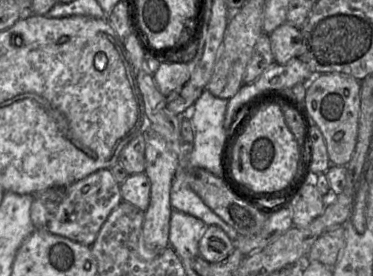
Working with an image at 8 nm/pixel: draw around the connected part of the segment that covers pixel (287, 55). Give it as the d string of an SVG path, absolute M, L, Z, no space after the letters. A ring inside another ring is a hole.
M284 23L269 34L274 61L286 64L301 54L302 34L299 28Z

